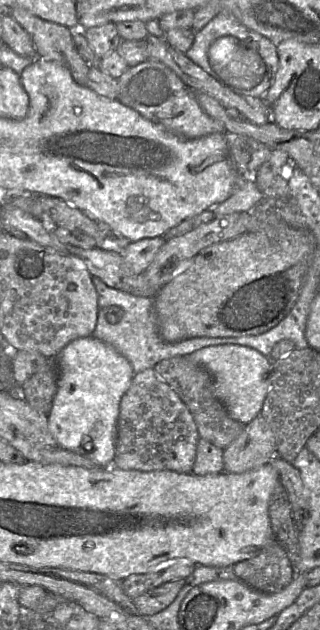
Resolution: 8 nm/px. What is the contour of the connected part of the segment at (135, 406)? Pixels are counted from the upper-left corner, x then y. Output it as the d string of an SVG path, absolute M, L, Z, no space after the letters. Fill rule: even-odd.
M154 368L135 373L132 383L120 403L113 466L123 470L139 470L144 472L168 470L179 473L191 473L199 439L197 425L187 405L156 374Z

